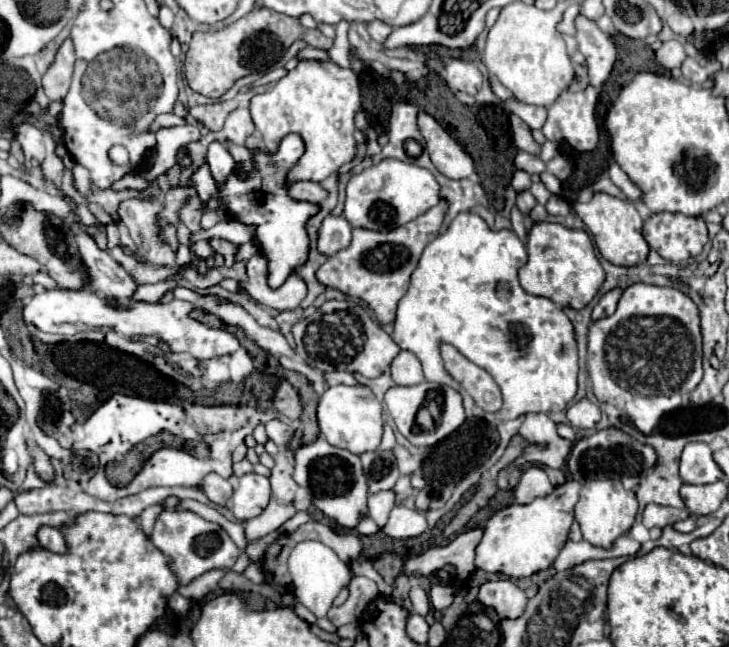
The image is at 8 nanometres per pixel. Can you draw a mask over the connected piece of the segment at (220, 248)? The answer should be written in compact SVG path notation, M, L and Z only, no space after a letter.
M213 238L213 240L211 240L211 246L213 246L215 252L219 252L219 254L225 258L225 266L231 267L235 264L237 250L239 250L237 244L233 244L233 242L229 242L229 240L217 240L217 238Z

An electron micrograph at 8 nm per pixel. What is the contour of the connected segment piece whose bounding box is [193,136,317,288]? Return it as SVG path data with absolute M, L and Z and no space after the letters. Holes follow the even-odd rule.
M285 136L285 140L281 140L281 146L273 156L269 156L265 152L253 154L255 168L249 176L241 176L241 172L234 168L229 180L223 184L223 188L215 186L207 166L201 166L193 174L197 194L203 202L207 202L209 196L217 194L221 198L223 206L227 208L227 212L235 220L257 226L255 240L259 244L259 250L269 258L269 286L271 288L281 286L285 282L285 278L289 276L289 272L307 260L309 240L307 240L305 222L309 216L313 216L317 212L317 204L295 200L295 210L293 210L293 200L287 196L287 184L285 184L287 172L299 160L303 150L305 150L305 146L301 144L301 136ZM293 218L295 218L295 226L291 224Z

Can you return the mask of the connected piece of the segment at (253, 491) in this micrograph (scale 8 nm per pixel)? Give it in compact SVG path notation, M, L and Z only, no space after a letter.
M245 474L239 478L239 486L231 496L231 512L237 520L245 522L259 516L271 498L269 478L259 474Z

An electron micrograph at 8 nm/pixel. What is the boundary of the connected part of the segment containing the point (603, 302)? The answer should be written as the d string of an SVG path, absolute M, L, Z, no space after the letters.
M613 288L613 290L609 290L607 294L603 294L603 296L599 298L599 304L593 308L593 320L611 316L611 314L615 312L615 308L617 308L617 302L619 302L621 294L623 294L621 288Z

